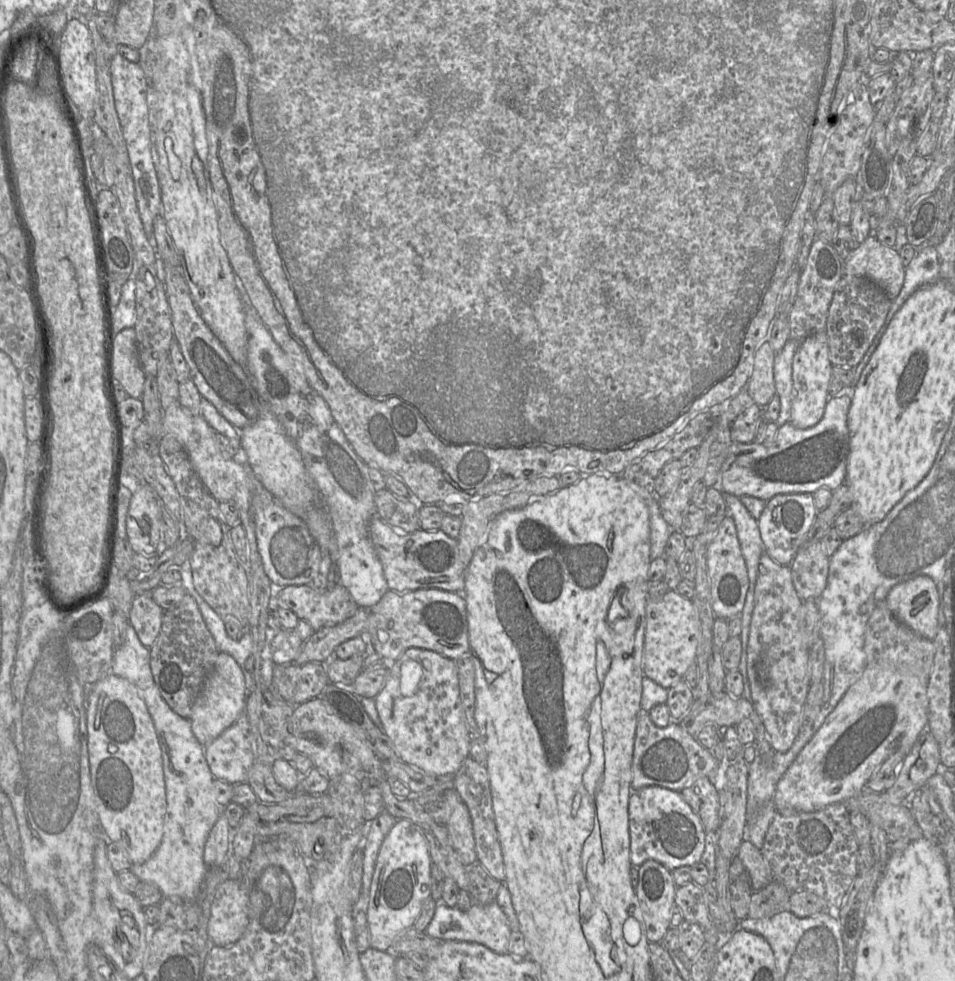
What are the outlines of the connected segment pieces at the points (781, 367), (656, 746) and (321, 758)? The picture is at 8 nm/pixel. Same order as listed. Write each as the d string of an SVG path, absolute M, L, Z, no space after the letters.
M789 339L781 351L775 354L773 378L776 394L780 400L780 411L775 421L778 428L790 422L793 393L792 361L799 343L798 341Z
M641 709L637 717L635 742L632 759L632 790L646 786L660 786L681 791L696 780L706 777L717 791L724 790L724 767L704 748L694 736L683 730L678 722L671 721L666 727L657 727L650 719L649 712Z
M320 698L294 707L288 722L285 744L292 746L298 753L307 755L314 766L330 780L343 773L349 773L358 780L369 777L375 782L386 777L382 759L372 750L363 734L333 714L331 708Z

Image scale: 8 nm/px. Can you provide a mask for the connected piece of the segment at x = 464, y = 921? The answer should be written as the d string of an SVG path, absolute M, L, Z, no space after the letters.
M440 898L431 922L425 933L439 941L464 941L484 945L498 953L508 953L511 929L508 919L497 902L487 905L473 904L467 911L460 911L457 907L448 907Z

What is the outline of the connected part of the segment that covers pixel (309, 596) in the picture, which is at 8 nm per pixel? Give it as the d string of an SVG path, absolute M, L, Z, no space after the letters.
M337 583L331 591L325 593L318 593L309 585L284 587L278 594L278 605L292 610L300 620L308 622L315 632L346 621L359 609L349 591L340 583Z

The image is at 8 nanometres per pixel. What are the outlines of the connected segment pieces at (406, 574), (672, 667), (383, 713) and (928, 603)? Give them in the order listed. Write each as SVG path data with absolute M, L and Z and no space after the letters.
M377 515L370 521L369 531L390 590L404 593L436 588L449 592L464 592L468 568L465 568L460 559L457 539L449 537L440 529L418 529L411 533L401 533Z
M669 590L660 600L647 601L643 676L665 689L683 680L689 667L696 661L699 637L700 622L692 599L683 598L675 590Z
M407 649L393 663L385 686L374 701L383 731L391 740L401 761L438 777L455 774L470 756L471 736L465 723L457 666L452 659L431 650Z
M919 575L896 584L884 601L901 623L923 638L934 639L938 631L939 599L929 576Z

